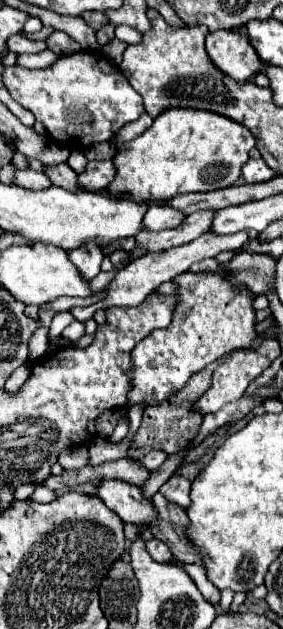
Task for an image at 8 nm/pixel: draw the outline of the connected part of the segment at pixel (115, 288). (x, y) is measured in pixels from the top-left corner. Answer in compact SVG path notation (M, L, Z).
M205 232L203 236L199 236L197 240L193 242L187 242L187 244L181 244L181 246L173 246L169 250L163 250L163 252L149 252L133 262L129 262L109 284L109 294L105 300L93 304L93 306L85 306L85 308L73 308L71 314L79 320L79 322L85 322L89 318L93 318L95 310L99 308L111 308L111 306L139 306L145 302L145 298L155 292L163 282L169 282L173 280L175 276L183 274L189 270L189 266L193 262L199 262L203 258L213 258L217 256L219 252L223 250L237 250L241 248L245 242L249 240L247 232L237 232L237 234L227 234L227 236L217 236L213 232Z

